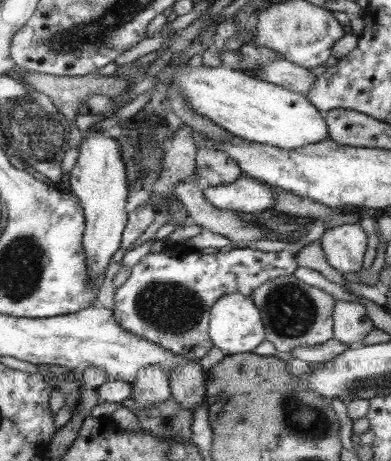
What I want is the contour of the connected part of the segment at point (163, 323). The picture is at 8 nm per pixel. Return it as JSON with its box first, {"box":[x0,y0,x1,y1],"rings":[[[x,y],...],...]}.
{"box":[112,243,298,361],"rings":[[[183,243],[166,244],[165,250],[151,253],[141,259],[131,269],[126,282],[117,288],[114,296],[115,306],[112,309],[117,324],[131,334],[141,336],[149,342],[155,342],[173,355],[191,358],[198,361],[213,348],[209,338],[208,326],[211,307],[217,299],[225,294],[241,293],[246,297],[253,296],[253,291],[275,277],[293,275],[298,268],[295,255],[287,250],[265,252],[249,247],[229,250],[228,252],[204,253],[194,250]]]}

